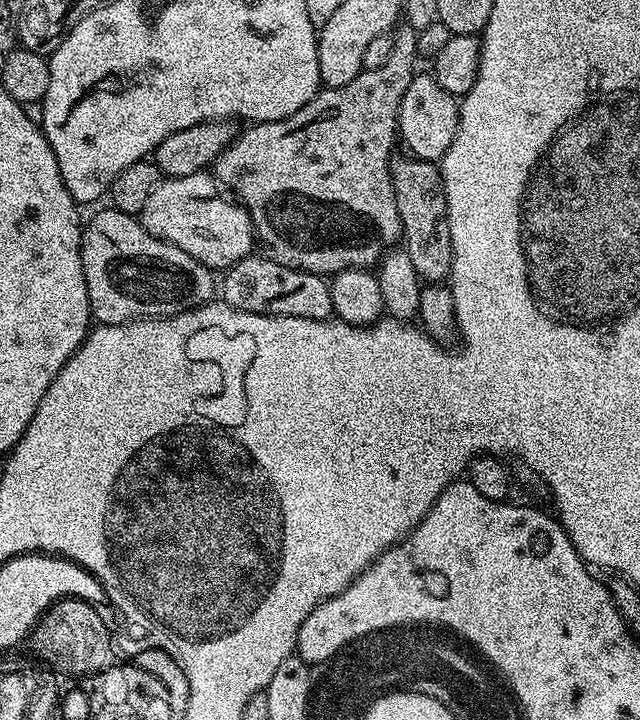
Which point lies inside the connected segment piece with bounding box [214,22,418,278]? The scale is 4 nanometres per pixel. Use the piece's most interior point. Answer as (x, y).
(317, 184)

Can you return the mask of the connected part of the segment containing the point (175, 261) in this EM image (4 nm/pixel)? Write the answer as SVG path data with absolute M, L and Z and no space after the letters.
M105 206L101 212L87 217L83 225L84 233L80 243L82 254L82 274L86 274L86 290L92 311L93 321L101 324L129 324L132 320L145 318L163 318L176 316L179 312L188 312L192 308L201 308L209 303L212 296L217 295L218 280L213 269L207 268L202 262L190 258L186 250L178 250L178 246L151 236L139 219L117 208Z

